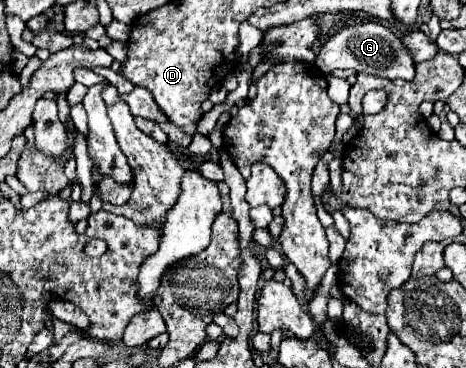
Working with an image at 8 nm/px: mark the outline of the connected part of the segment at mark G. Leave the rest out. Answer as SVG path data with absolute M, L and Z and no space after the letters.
M375 20L355 22L355 24L341 28L335 36L329 38L327 44L321 46L315 58L315 64L325 74L329 74L335 68L351 68L355 72L367 72L373 76L389 78L389 80L395 80L395 78L413 80L415 78L415 60L409 54L409 50L405 50L401 38L395 36L391 28Z

